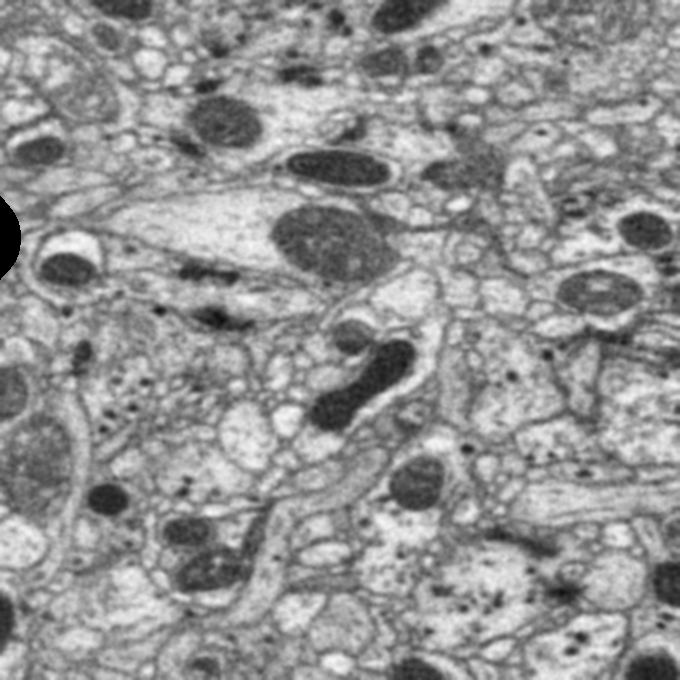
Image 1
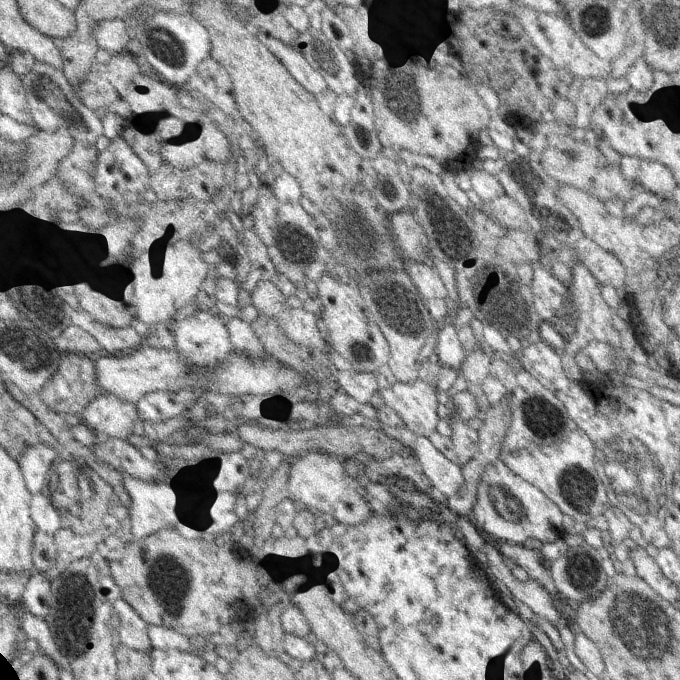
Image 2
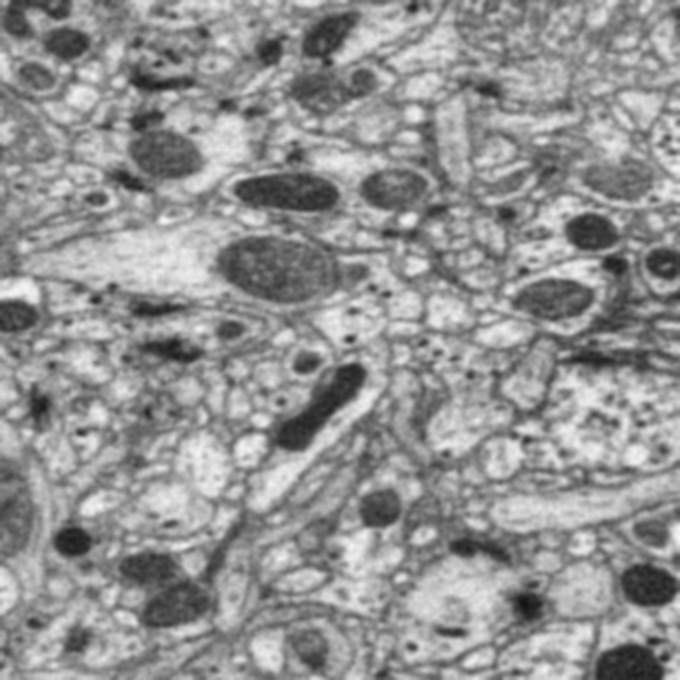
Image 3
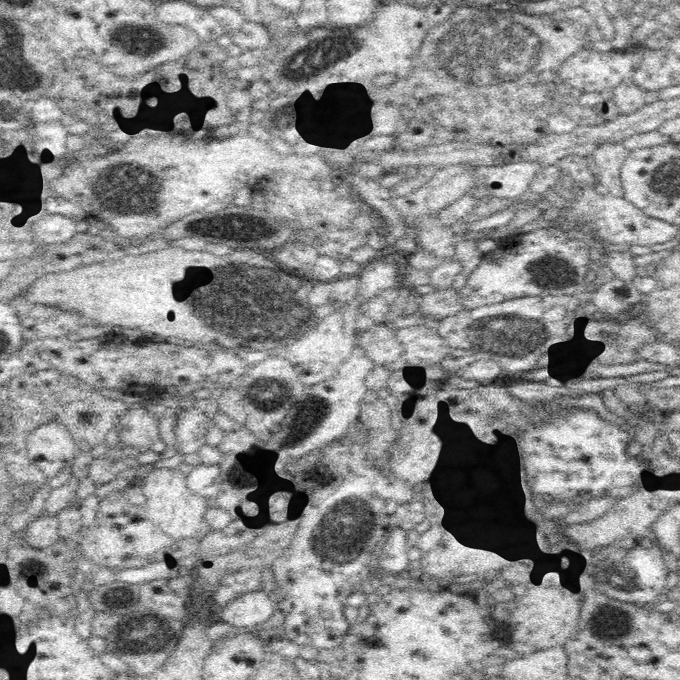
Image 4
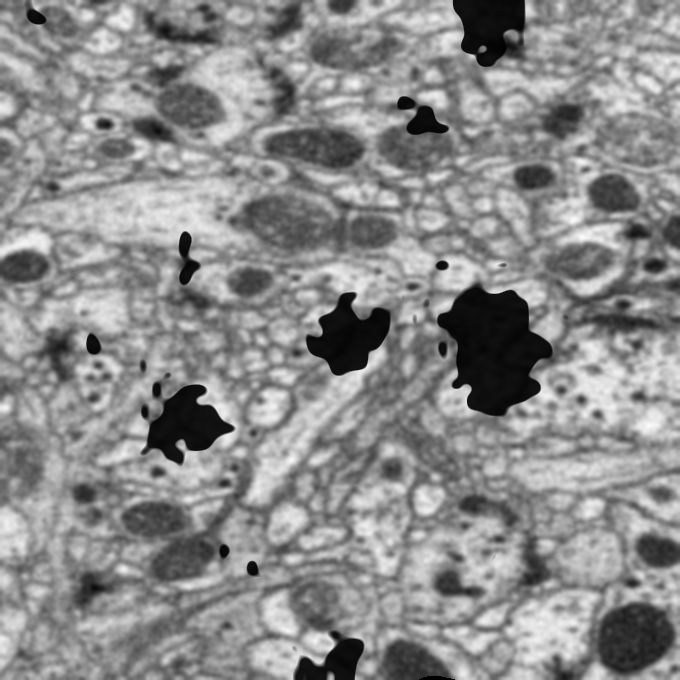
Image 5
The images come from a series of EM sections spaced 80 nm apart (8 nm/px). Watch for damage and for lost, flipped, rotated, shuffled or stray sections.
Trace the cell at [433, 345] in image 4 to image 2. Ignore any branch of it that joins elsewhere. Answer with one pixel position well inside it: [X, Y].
[415, 405]

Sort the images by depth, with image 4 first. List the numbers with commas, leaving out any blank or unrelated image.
4, 1, 3, 5, 2

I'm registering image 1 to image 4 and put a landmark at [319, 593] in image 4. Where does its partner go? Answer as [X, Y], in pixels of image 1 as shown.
[392, 539]

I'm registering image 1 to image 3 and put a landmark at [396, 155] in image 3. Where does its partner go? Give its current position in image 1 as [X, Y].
[458, 137]

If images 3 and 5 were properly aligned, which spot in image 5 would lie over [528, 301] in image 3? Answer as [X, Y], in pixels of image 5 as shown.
[546, 264]

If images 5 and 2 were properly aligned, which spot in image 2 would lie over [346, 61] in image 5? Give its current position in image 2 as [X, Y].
[526, 192]

